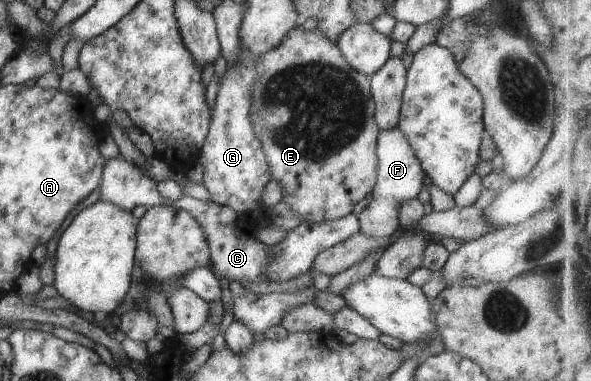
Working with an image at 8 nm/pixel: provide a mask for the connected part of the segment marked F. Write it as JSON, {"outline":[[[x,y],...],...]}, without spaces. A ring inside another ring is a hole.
{"outline":[[[397,126],[379,130],[375,145],[377,174],[372,197],[367,207],[357,217],[359,231],[365,236],[387,238],[399,227],[398,206],[407,199],[416,198],[426,183],[426,175],[416,159],[406,136]]]}

